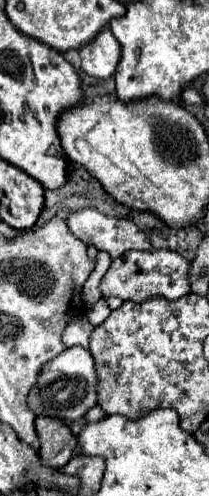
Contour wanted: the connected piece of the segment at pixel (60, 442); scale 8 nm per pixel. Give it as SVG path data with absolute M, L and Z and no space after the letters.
M38 416L36 430L40 438L42 462L46 462L46 466L52 466L52 468L66 466L66 462L74 456L74 450L78 446L78 440L70 432L70 428L58 418Z

